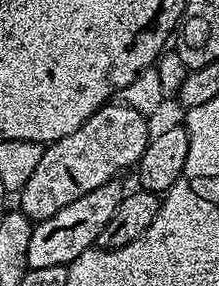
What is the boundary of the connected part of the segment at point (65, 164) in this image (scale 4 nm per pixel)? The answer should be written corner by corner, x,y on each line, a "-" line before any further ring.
110,102
91,114
75,134
59,138
42,151
39,166
35,166
31,178
27,178
27,186
20,190
20,211
28,214
34,222
46,220
51,214
59,214
63,206
75,202
75,198
99,190
99,186
118,179
122,175
120,172
128,168
130,171
141,161
143,150
149,145
149,123
142,112
124,102

